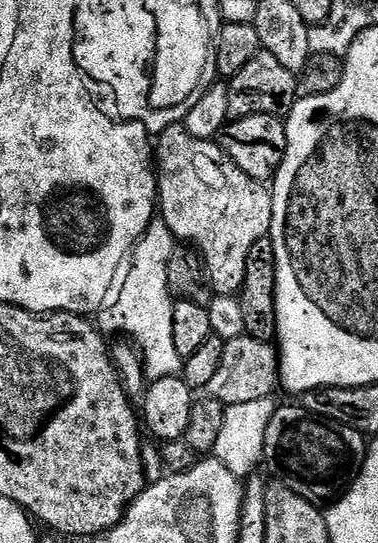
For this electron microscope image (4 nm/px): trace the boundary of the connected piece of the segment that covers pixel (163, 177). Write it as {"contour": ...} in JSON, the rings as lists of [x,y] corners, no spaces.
{"contour":[[[176,123],[166,126],[160,138],[154,141],[154,161],[158,166],[158,213],[164,216],[164,225],[177,237],[177,242],[187,243],[198,250],[213,294],[218,297],[235,297],[240,293],[243,279],[246,278],[250,247],[272,232],[272,191],[265,182],[250,179],[246,171],[232,164],[219,143],[215,140],[207,141],[204,137],[207,136],[197,135],[182,123]]]}

